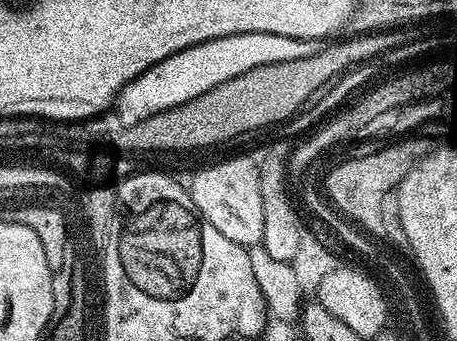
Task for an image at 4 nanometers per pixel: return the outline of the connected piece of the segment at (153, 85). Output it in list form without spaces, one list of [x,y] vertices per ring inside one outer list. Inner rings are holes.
[[[235,33],[233,36],[218,37],[216,40],[203,41],[199,45],[183,49],[151,66],[133,81],[127,82],[116,94],[115,113],[127,125],[138,124],[149,116],[195,99],[202,92],[209,91],[217,84],[240,75],[241,72],[252,71],[253,68],[274,62],[285,63],[291,58],[299,60],[304,56],[313,56],[327,45],[324,39],[314,39],[302,48],[291,50],[290,53],[275,54],[275,42],[277,43],[277,36],[273,33]]]

